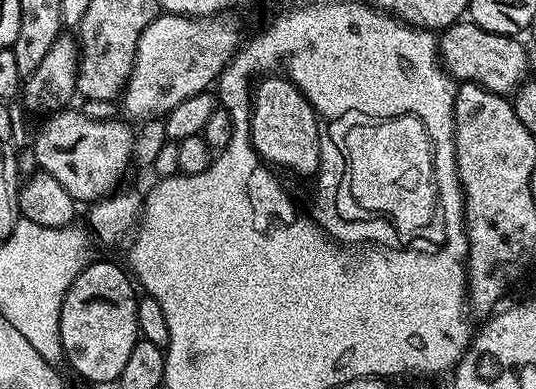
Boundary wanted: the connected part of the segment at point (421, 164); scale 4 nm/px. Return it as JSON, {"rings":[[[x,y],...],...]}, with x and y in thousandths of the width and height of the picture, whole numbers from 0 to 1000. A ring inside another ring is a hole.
{"rings":[[[757,298],[713,301],[718,324],[696,324],[696,329],[666,329],[651,344],[647,375],[655,396],[655,468],[647,478],[647,494],[640,494],[644,509],[636,519],[655,524],[655,514],[670,535],[688,540],[715,540],[731,555],[746,586],[784,584],[800,571],[802,545],[808,542],[810,494],[804,488],[804,450],[812,445],[806,422],[806,370],[793,324],[776,303]]]}

